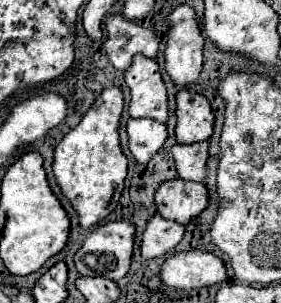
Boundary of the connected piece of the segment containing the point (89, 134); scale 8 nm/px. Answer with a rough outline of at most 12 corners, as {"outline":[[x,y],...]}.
{"outline":[[99,93],[55,147],[53,175],[83,229],[127,177],[123,95]]}

